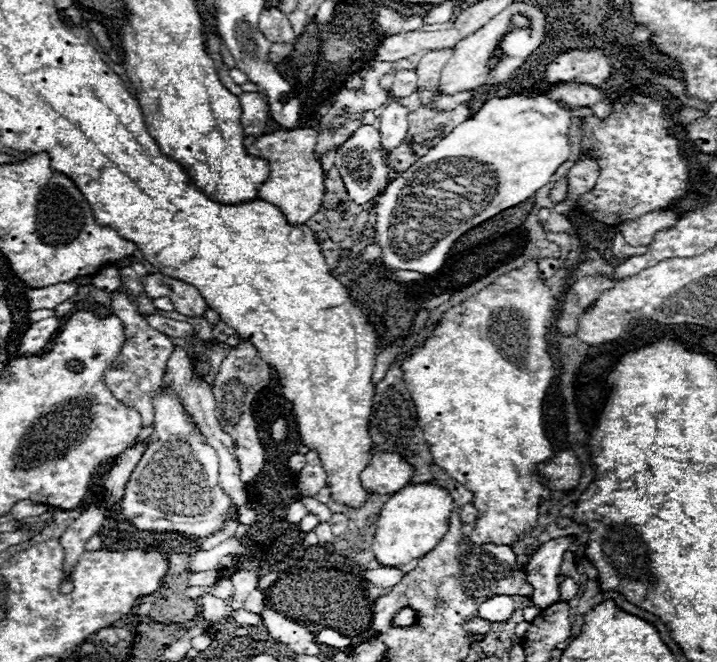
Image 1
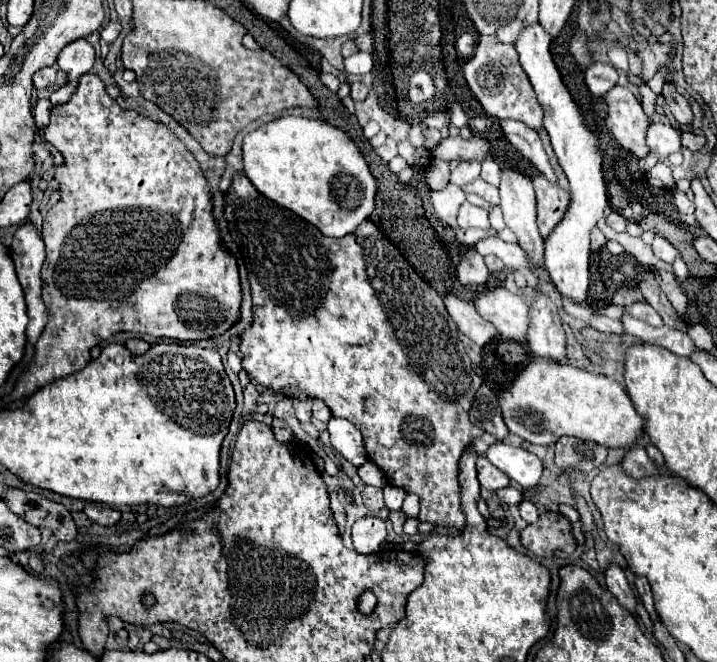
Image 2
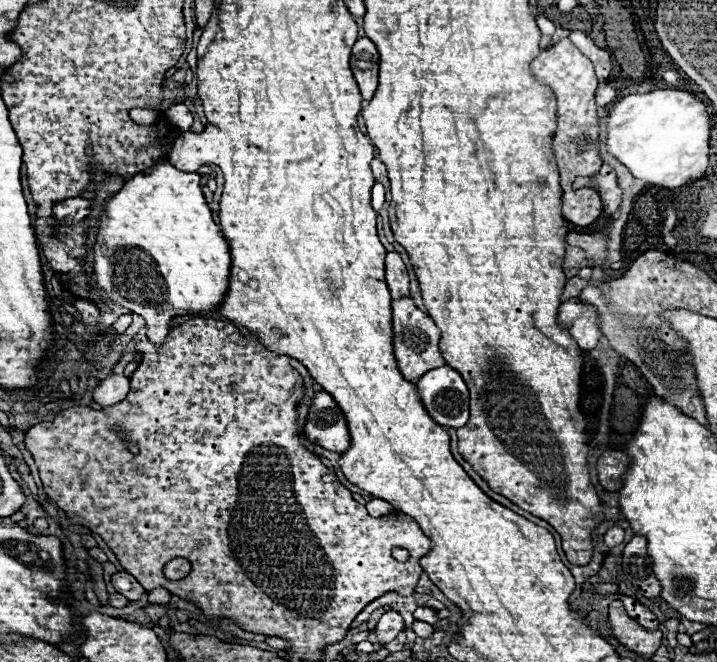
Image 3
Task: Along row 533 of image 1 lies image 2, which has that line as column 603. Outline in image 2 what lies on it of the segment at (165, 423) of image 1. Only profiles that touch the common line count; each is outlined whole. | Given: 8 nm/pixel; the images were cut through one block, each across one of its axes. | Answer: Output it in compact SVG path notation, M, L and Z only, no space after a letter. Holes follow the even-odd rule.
M540 24L522 30L516 42L516 50L520 54L520 64L526 76L530 78L536 98L544 110L544 128L550 134L550 142L558 158L558 164L562 166L570 182L570 208L566 210L566 216L558 222L558 228L554 228L554 232L550 232L550 236L546 238L544 266L552 278L552 284L562 296L572 298L578 304L584 304L588 282L590 282L590 272L588 272L590 232L596 228L598 220L604 218L610 206L606 182L602 176L600 138L586 126L584 114L578 110L568 88L564 86L562 76L550 54L550 36L542 32Z

